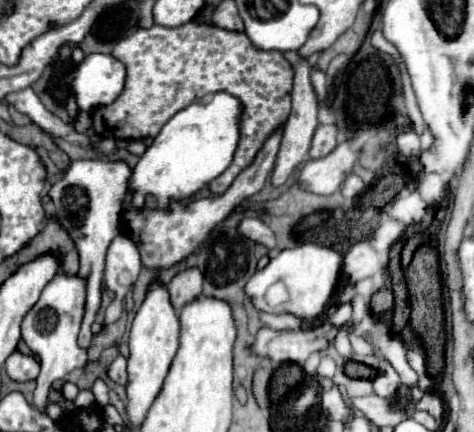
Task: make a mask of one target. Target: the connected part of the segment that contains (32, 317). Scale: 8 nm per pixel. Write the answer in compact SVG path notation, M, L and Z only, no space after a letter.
M58 272L54 280L42 290L40 300L34 304L34 308L26 314L22 322L22 340L38 356L42 366L40 376L36 378L38 386L34 390L34 408L38 408L40 412L46 412L52 382L56 378L66 376L74 368L86 368L88 364L86 350L76 344L76 336L84 318L84 292L84 280L80 280L78 274L64 276L64 272Z

